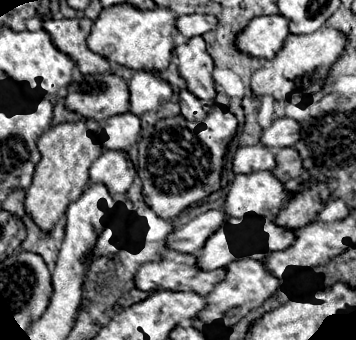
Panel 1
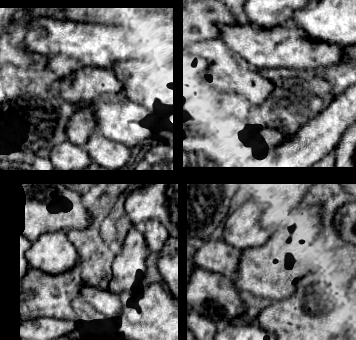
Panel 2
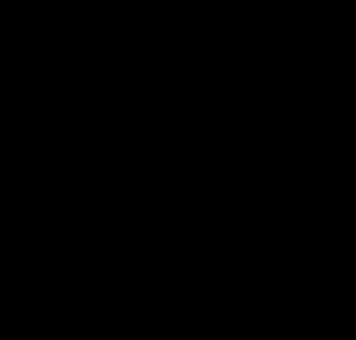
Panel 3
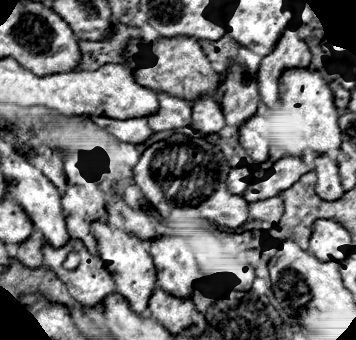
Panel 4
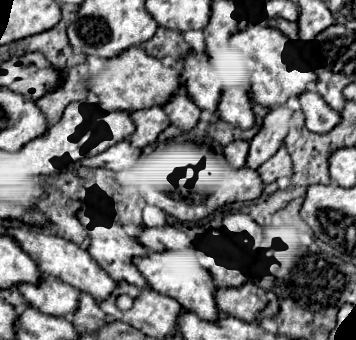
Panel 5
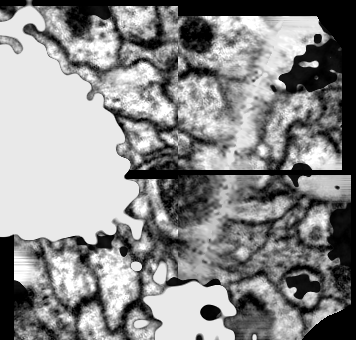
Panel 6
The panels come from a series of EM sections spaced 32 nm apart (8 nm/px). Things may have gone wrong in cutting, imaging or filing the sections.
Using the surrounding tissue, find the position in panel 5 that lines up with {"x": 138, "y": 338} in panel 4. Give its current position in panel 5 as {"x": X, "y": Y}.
{"x": 219, "y": 338}

